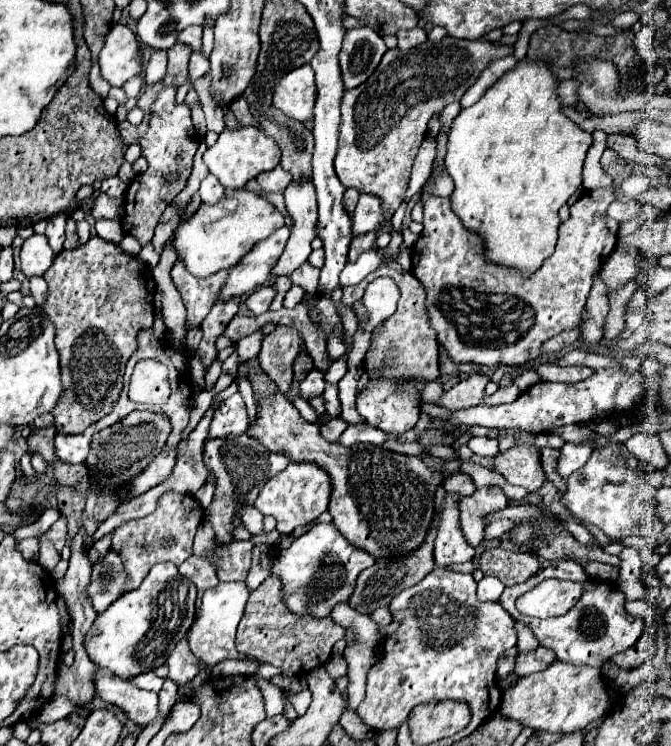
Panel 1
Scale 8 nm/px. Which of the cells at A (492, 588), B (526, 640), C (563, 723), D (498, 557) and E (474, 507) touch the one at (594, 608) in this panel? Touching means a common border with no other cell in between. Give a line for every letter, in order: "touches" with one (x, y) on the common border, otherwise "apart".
A: touches (501, 594)
B: touches (530, 631)
C: touches (579, 665)
D: touches (525, 580)
E: apart

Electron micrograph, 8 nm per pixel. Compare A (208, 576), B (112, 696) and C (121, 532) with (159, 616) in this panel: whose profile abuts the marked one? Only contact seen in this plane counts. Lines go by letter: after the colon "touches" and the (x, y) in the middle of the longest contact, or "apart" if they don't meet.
A: touches (188, 579)
B: touches (113, 674)
C: touches (149, 572)

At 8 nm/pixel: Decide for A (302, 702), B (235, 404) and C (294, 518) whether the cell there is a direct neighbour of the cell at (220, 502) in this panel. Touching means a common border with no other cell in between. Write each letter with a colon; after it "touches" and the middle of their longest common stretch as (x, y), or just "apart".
A: apart
B: touches (227, 436)
C: touches (266, 481)

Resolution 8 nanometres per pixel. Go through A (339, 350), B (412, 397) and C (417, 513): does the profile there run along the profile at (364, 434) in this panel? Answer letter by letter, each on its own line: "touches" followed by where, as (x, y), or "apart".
A: apart
B: touches (377, 427)
C: touches (357, 443)

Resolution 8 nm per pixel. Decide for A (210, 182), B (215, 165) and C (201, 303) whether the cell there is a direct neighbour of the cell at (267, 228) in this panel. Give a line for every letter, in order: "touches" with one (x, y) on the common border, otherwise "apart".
A: touches (215, 202)
B: touches (234, 189)
C: touches (199, 277)

